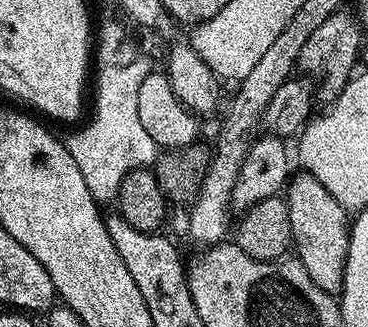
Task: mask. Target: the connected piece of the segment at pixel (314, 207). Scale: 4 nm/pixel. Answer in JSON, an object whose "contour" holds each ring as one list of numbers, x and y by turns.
{"contour":[[307,174,293,175,286,185,286,199,290,210,290,230,295,259,306,266,314,286,318,290,336,294,344,287,344,271,348,257,348,234,350,213,318,182,318,178]]}

